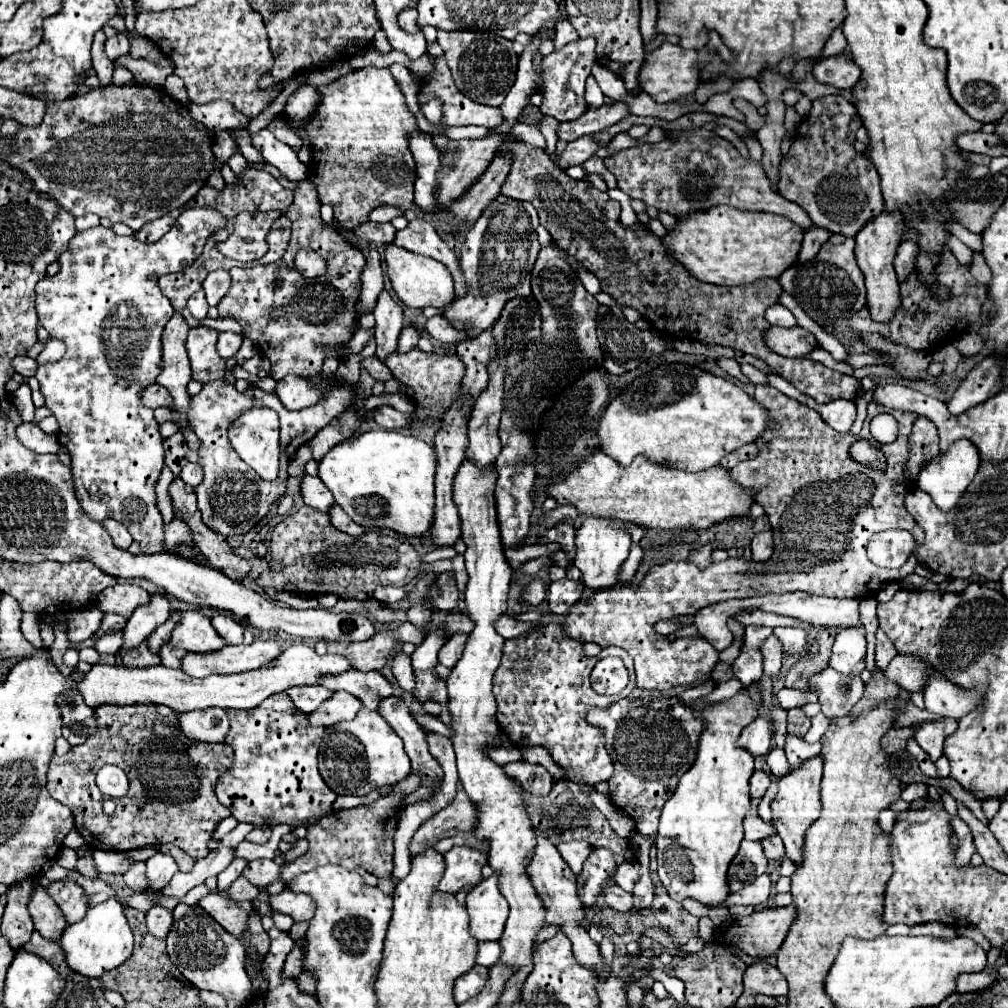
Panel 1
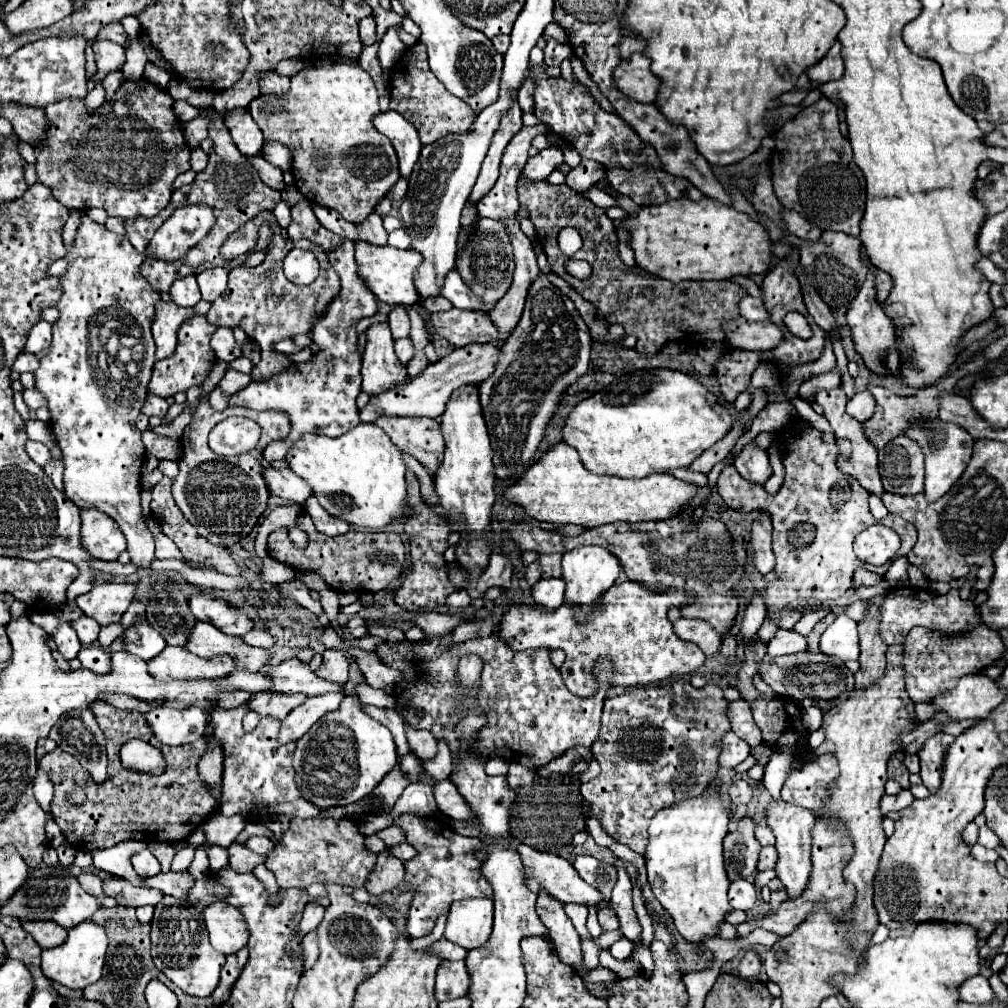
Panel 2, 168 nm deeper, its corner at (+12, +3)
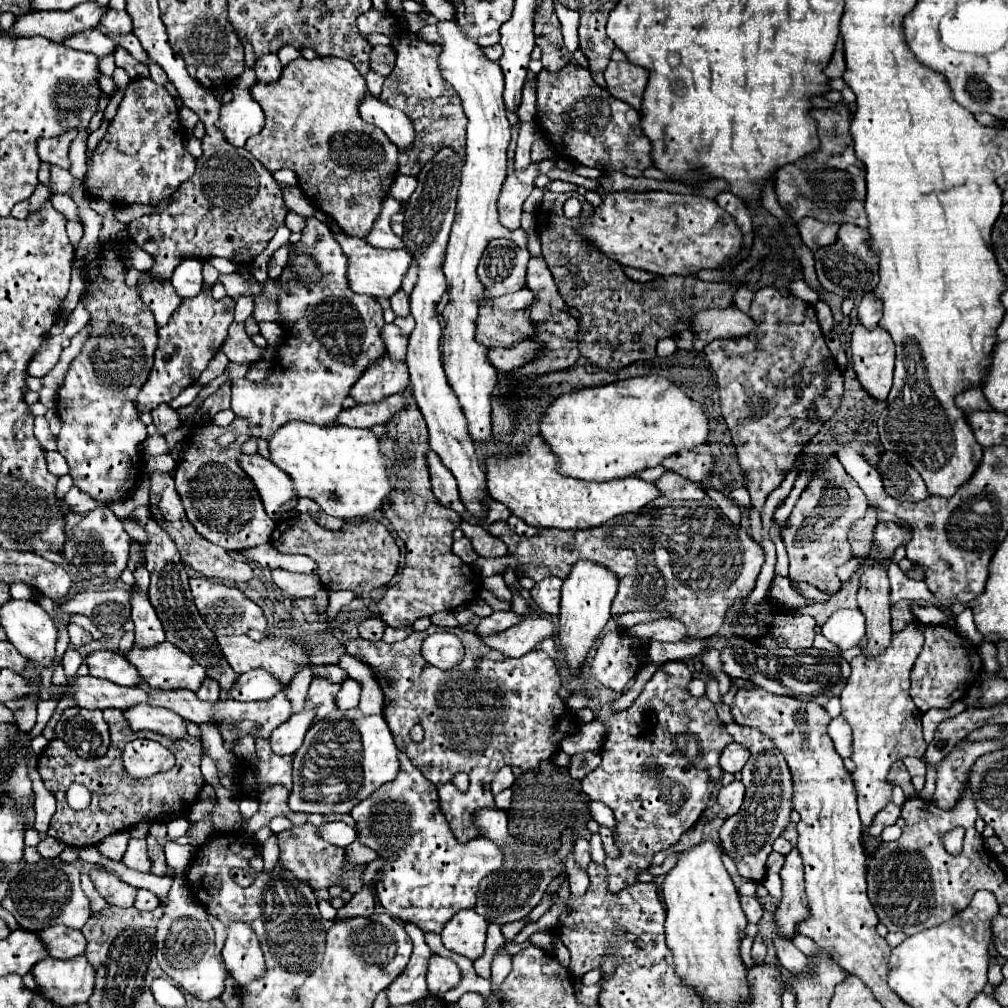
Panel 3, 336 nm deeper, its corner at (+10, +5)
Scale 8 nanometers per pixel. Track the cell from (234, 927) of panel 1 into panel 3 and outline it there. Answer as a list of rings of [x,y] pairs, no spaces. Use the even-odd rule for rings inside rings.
[[[243,922],[229,924],[227,934],[229,936],[223,948],[223,962],[239,986],[247,986],[265,974],[265,960],[257,934]]]

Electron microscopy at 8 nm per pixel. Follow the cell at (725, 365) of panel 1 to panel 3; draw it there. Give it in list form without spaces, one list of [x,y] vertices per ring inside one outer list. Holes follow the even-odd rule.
[[[705,444],[697,450],[681,450],[681,454],[669,456],[665,462],[661,462],[667,470],[673,470],[689,480],[701,482],[711,474],[713,468],[713,456],[711,456],[711,446]]]

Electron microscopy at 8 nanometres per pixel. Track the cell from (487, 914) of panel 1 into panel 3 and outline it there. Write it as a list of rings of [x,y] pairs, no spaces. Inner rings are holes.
[[[473,908],[459,910],[451,922],[443,928],[443,946],[469,960],[477,960],[485,950],[487,922]]]

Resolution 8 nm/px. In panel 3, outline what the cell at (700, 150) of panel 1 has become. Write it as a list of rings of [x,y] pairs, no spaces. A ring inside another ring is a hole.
[[[803,218],[797,224],[797,228],[801,232],[803,242],[809,246],[811,252],[817,252],[819,248],[833,244],[839,232],[837,224],[823,224],[823,222],[817,222],[815,218]]]

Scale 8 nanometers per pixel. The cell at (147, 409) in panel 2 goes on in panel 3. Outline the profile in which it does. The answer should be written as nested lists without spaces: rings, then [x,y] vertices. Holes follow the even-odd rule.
[[[161,404],[159,408],[155,408],[151,412],[151,416],[153,416],[153,424],[157,426],[157,432],[161,436],[167,436],[169,432],[173,432],[181,424],[181,416],[167,404]]]

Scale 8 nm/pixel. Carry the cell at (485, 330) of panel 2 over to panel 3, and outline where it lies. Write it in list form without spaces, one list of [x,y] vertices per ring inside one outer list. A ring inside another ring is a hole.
[[[491,306],[479,308],[477,318],[477,342],[485,344],[487,348],[509,348],[517,342],[535,338],[537,330],[531,322],[529,310],[515,310],[503,312],[493,310]]]

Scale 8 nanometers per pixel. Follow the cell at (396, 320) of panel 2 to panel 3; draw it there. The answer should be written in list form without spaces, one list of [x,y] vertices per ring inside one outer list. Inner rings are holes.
[[[399,290],[399,292],[391,298],[391,308],[393,308],[393,312],[395,312],[397,316],[407,316],[407,314],[409,314],[409,296],[407,296],[403,290]]]

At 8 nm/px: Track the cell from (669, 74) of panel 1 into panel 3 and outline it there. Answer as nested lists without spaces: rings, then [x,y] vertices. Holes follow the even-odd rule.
[[[609,62],[603,76],[607,82],[607,90],[613,98],[619,98],[635,110],[641,110],[641,96],[647,86],[645,68],[639,68],[629,62]]]

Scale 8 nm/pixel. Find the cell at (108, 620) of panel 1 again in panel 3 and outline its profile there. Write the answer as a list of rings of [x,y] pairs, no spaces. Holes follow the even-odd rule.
[[[69,624],[67,630],[69,630],[69,640],[71,640],[71,644],[73,644],[75,648],[85,646],[85,644],[89,644],[89,642],[93,640],[91,634],[89,634],[87,630],[83,630],[81,626],[77,626],[77,624]]]

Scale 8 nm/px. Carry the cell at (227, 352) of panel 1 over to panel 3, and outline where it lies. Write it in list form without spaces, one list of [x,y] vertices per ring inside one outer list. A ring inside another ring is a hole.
[[[233,322],[229,326],[229,336],[223,342],[221,350],[227,354],[227,358],[235,364],[255,364],[257,360],[263,358],[263,348],[257,348],[251,338],[245,332],[243,324]]]

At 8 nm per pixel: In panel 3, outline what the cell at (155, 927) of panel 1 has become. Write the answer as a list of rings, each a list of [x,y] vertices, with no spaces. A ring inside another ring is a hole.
[[[137,890],[137,898],[135,898],[135,904],[133,904],[137,910],[153,910],[159,906],[159,900],[153,892],[149,890]]]

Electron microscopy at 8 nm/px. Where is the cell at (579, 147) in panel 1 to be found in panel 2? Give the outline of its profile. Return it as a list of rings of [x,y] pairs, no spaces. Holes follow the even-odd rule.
[[[557,146],[541,150],[535,158],[529,158],[523,172],[529,180],[545,180],[557,166],[563,164],[563,152]]]

